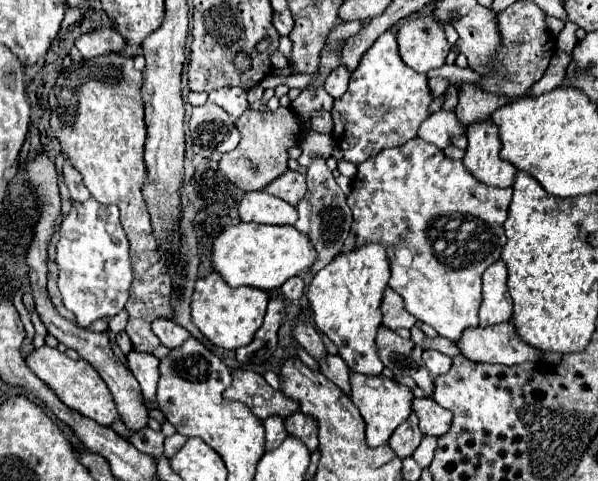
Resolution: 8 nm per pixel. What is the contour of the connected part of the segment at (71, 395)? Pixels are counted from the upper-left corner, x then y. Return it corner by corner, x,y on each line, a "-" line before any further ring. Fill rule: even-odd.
42,346
34,352
30,352
24,358
24,362
46,386
50,386
50,390
54,390
54,394
68,408
96,420
98,424
104,424
104,426
110,426
114,420
120,418
118,412
116,412
116,404
114,404
114,398
112,398
108,386
104,384
104,380
98,376
98,372
94,372
94,368
86,360
72,360
66,354
58,352
56,348

